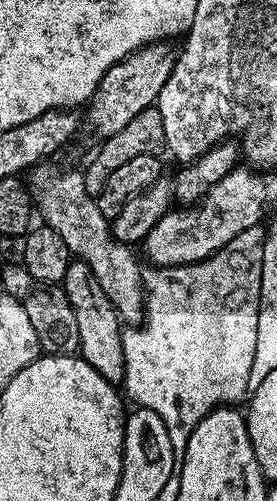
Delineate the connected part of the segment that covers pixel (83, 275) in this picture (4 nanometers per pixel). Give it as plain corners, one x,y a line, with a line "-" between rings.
74,258
68,266
68,274
64,274
61,285
68,294
68,302
72,302
72,314
76,314
76,326
80,326
80,342
78,352
83,360
115,386
122,384
124,378
124,346
122,333
124,325
118,318
118,312
108,302
108,294
100,287
96,274
88,267
88,262

